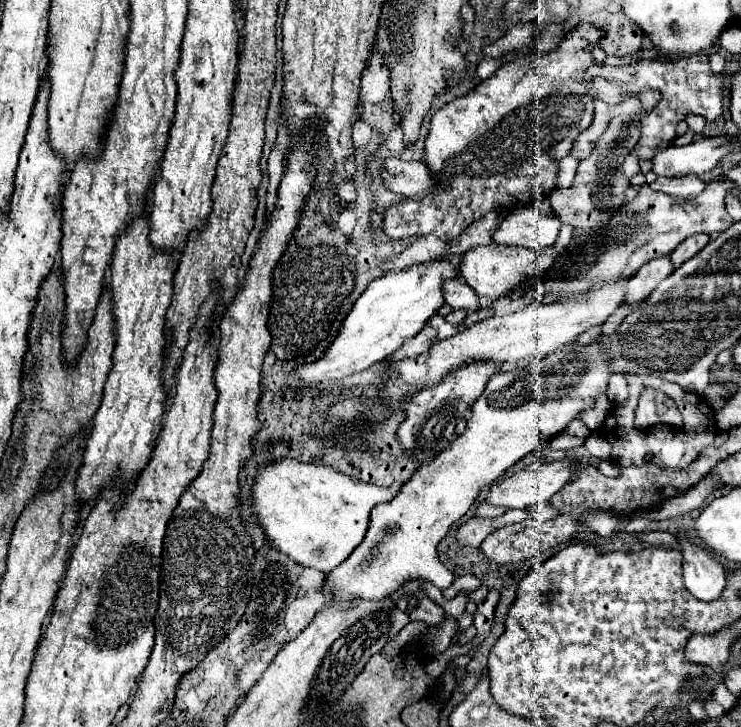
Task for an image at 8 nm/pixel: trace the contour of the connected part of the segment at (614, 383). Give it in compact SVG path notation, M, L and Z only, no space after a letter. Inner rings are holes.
M612 373L609 377L609 387L607 387L607 395L613 403L623 403L625 395L627 395L627 381L623 373Z

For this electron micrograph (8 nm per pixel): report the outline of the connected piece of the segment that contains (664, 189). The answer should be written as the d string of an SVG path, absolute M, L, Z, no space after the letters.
M687 175L687 177L681 177L681 179L661 179L659 177L649 187L653 191L661 191L661 193L667 193L671 197L691 199L691 197L697 197L705 189L705 183L695 175Z

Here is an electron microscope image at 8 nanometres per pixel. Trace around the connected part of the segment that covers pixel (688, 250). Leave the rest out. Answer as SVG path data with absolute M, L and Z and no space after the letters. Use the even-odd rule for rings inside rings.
M693 235L689 239L685 239L685 243L681 243L675 251L671 251L671 261L675 267L679 267L681 263L685 263L685 259L691 259L693 255L697 255L697 251L701 251L701 247L705 247L705 243L709 241L709 235Z

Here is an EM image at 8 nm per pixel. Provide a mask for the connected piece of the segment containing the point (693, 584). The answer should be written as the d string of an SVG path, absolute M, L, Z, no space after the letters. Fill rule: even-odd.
M681 539L683 547L683 581L685 589L699 601L711 603L725 591L725 569L723 565L703 547L691 545Z

